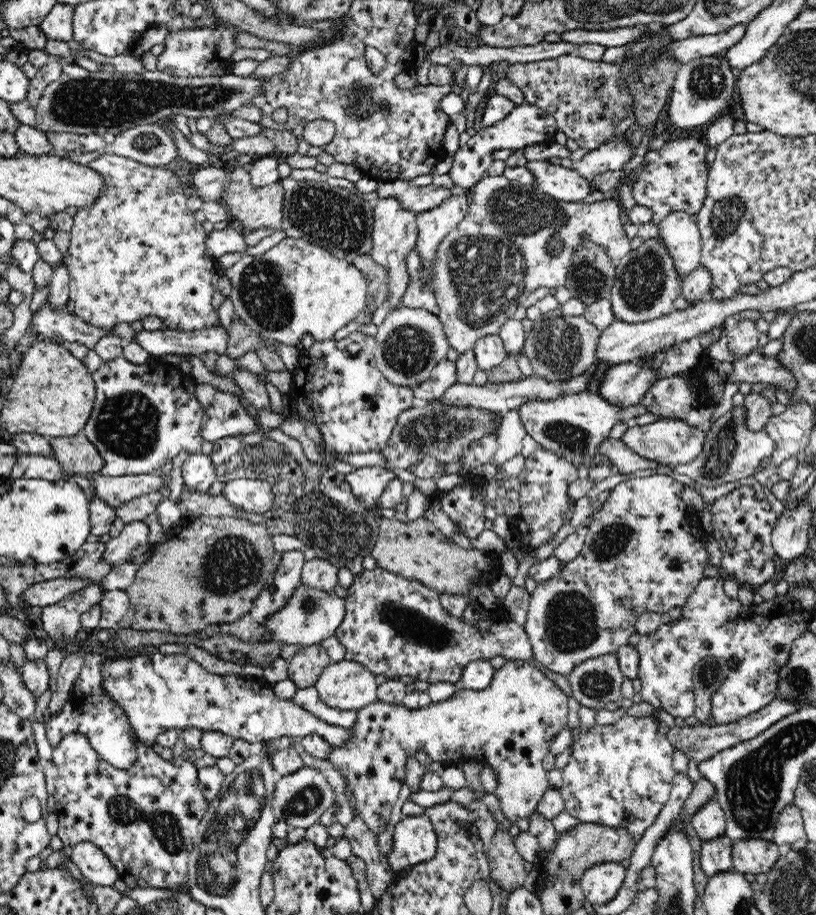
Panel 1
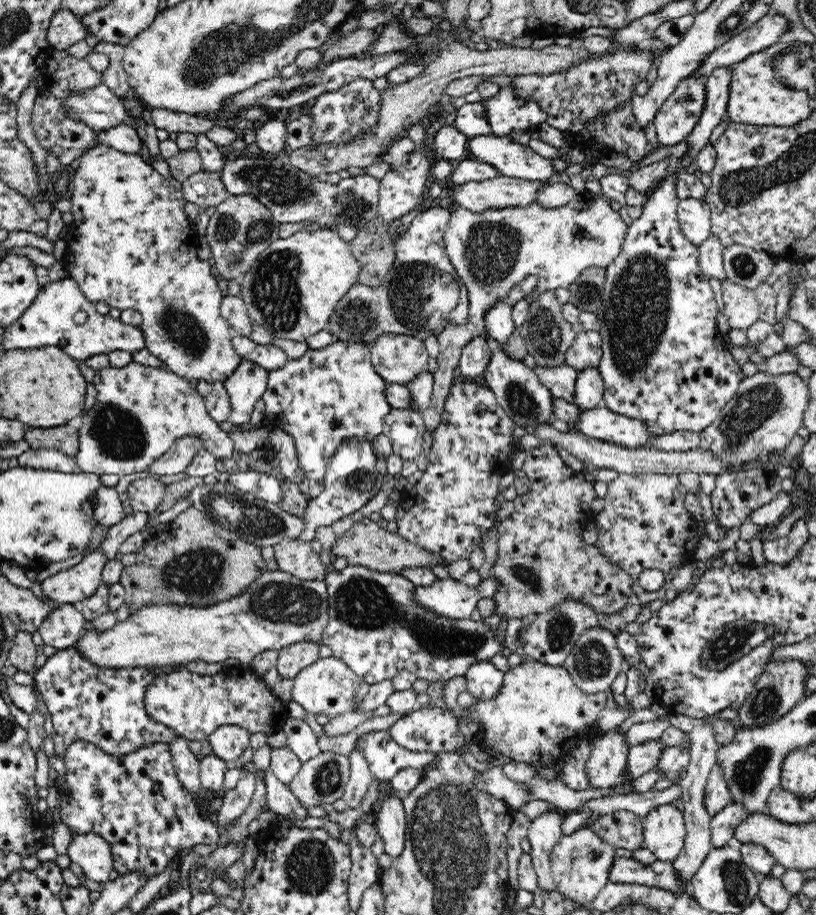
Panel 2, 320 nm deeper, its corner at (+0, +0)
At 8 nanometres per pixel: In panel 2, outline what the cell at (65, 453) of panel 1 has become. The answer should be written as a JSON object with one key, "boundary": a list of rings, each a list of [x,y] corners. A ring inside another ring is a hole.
{"boundary":[[[56,426],[50,428],[28,427],[24,440],[30,449],[56,449],[68,456],[75,456],[79,448],[79,430],[72,426]]]}

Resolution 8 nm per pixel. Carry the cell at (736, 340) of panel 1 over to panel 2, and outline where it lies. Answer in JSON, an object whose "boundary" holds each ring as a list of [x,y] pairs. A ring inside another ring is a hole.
{"boundary":[[[728,278],[720,280],[720,284],[724,301],[723,312],[731,328],[746,330],[759,319],[759,303],[755,290],[740,286]]]}

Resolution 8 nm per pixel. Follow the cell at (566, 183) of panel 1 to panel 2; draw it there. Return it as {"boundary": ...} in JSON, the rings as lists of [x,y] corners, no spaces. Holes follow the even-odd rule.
{"boundary":[[[478,134],[468,142],[476,159],[490,164],[501,176],[546,181],[556,174],[551,160],[542,158],[530,146],[518,143],[508,134]]]}

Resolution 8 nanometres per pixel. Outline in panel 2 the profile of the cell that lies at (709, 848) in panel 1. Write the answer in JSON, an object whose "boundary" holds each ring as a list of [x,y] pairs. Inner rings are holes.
{"boundary":[[[730,800],[711,817],[711,843],[713,848],[726,846],[734,836],[734,828],[749,815],[749,810],[741,802]]]}

